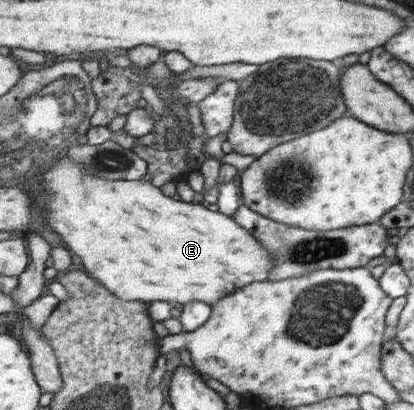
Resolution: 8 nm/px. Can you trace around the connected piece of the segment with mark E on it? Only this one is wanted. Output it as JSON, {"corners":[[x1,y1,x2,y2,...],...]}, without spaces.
{"corners":[[66,151,55,163,57,165,43,177,41,183,50,199,43,210,46,224,82,260,83,269,125,301,150,303,163,300,178,306,193,301,215,303,227,297,227,285,231,295,253,282,267,281,272,269,276,269,276,259,271,257,269,248,265,249,261,241,257,241,233,216,224,215,204,202,185,202,163,195,152,180,97,177,78,161,73,161]]}

